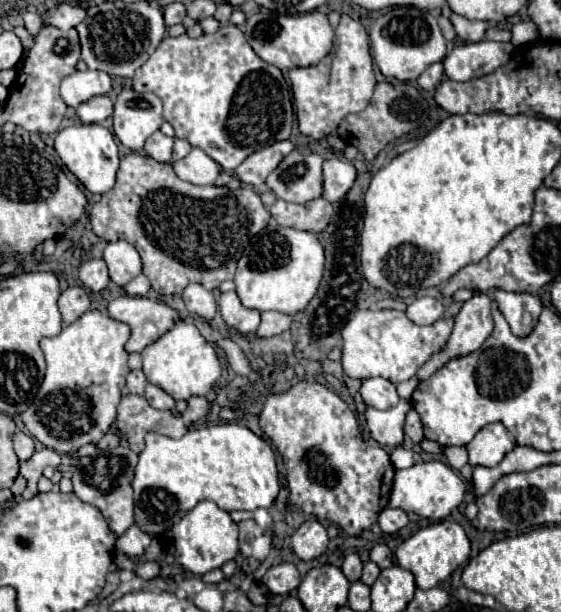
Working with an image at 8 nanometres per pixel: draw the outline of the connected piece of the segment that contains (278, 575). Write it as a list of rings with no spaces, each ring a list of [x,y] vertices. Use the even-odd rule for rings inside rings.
[[[279,562],[277,566],[271,566],[265,572],[261,582],[269,588],[273,596],[285,596],[299,586],[301,574],[293,562]]]

